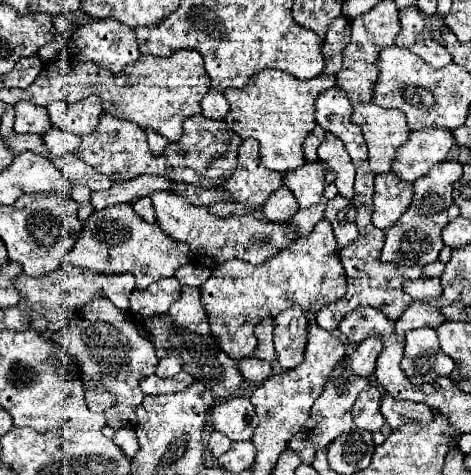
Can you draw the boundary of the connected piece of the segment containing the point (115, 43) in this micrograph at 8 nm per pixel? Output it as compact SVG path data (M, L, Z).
M104 18L104 20L94 20L86 26L80 26L74 34L74 42L68 46L70 54L74 60L78 62L86 62L92 60L98 66L110 70L110 72L120 72L120 68L124 68L126 64L136 62L136 58L140 56L138 52L138 44L136 44L136 36L134 30L124 26L122 22L114 20L114 18Z

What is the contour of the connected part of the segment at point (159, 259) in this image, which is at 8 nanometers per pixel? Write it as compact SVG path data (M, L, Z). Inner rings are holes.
M120 204L98 210L88 218L74 248L64 256L63 263L96 270L102 274L128 272L134 274L136 288L148 288L152 282L174 276L180 266L193 262L192 253L186 244L172 242L172 238L166 236L158 224L144 222L140 216L136 216L130 204Z

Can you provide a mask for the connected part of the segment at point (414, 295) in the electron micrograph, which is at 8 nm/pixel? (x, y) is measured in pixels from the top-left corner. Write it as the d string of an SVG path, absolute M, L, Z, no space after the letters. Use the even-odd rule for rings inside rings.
M418 278L418 280L408 280L408 284L404 284L404 292L412 300L440 298L442 296L442 286L440 286L438 278Z

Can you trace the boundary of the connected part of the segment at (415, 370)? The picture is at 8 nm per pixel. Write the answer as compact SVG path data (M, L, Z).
M418 328L406 336L400 368L412 384L424 384L440 376L450 376L454 360L442 352L434 328Z

